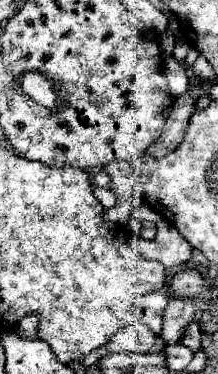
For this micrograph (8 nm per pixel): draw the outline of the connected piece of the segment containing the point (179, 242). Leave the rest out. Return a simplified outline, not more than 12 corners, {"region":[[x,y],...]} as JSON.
{"region":[[145,203],[131,217],[153,221],[153,241],[139,239],[137,253],[165,267],[189,263],[193,247]]}

